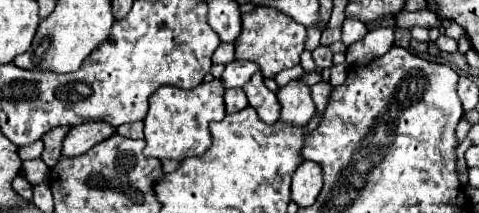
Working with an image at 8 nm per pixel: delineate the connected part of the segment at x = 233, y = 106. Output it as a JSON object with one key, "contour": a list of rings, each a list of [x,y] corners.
{"contour":[[[239,88],[239,90],[225,90],[225,106],[227,106],[227,112],[229,112],[229,114],[239,112],[239,110],[243,110],[245,106],[249,106],[243,88]]]}

